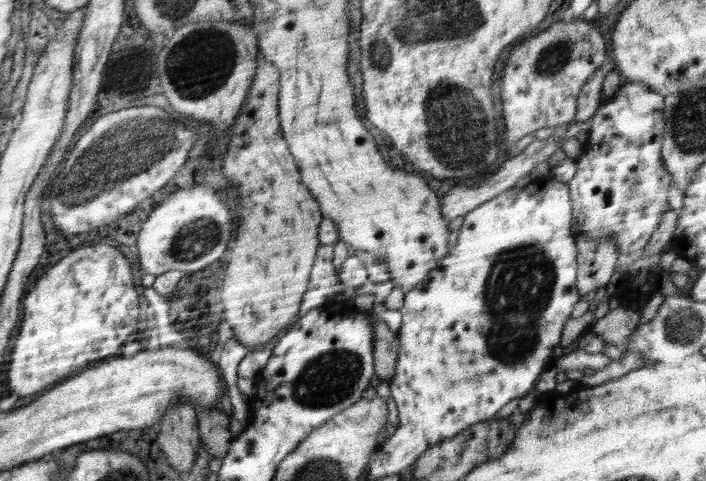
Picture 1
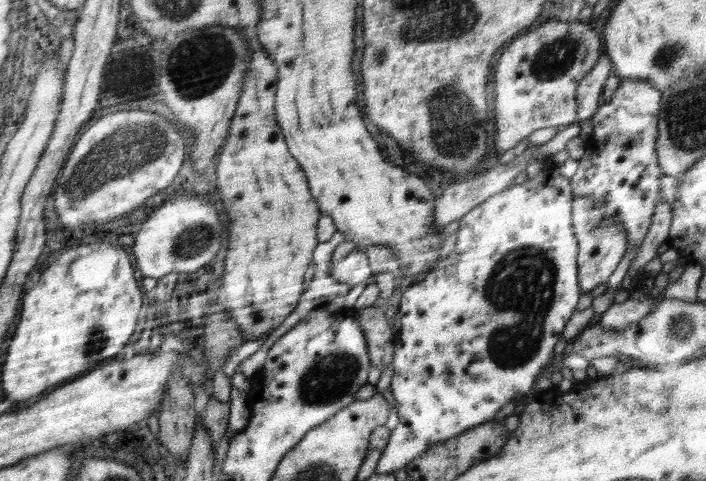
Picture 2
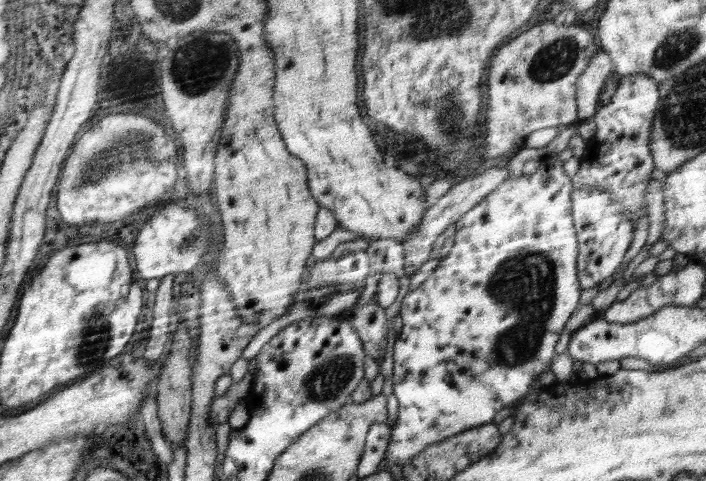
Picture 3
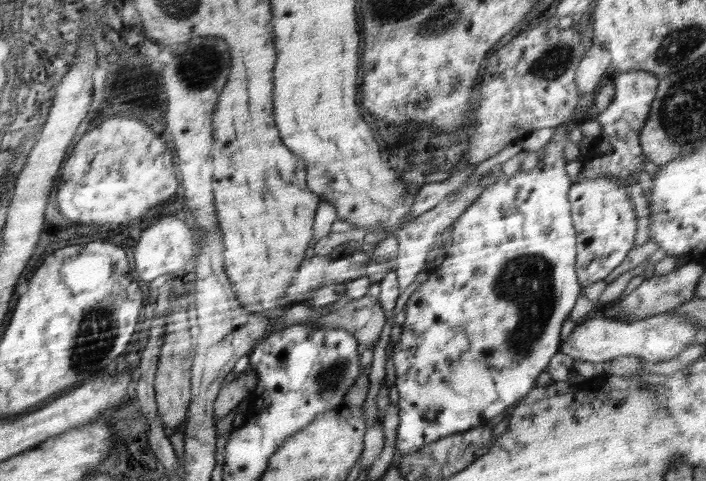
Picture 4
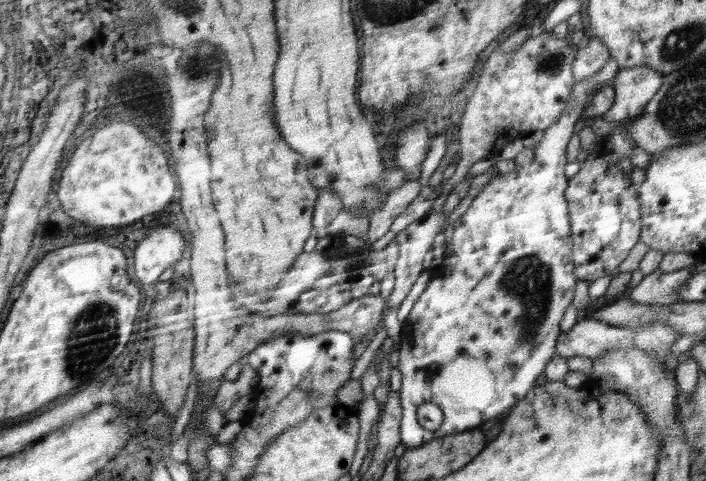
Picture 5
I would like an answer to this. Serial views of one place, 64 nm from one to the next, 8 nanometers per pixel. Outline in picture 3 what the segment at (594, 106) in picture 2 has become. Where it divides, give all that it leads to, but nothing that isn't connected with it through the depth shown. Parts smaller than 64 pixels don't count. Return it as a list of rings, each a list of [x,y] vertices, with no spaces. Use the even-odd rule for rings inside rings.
[[[599,49],[577,79],[577,118],[591,120],[600,107],[599,95],[605,81],[615,76],[609,54]]]

